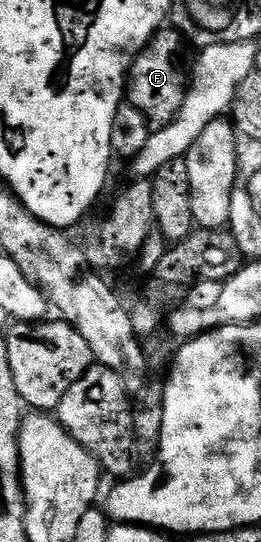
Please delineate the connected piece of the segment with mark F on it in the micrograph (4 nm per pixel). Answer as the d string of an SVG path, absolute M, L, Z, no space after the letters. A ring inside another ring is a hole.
M161 28L148 41L147 46L132 59L126 79L126 100L134 108L138 108L138 112L142 112L142 116L146 116L149 126L153 128L169 126L178 116L178 112L184 103L184 97L188 95L190 78L186 73L186 66L184 70L184 46L186 47L186 42L179 30L175 28Z

